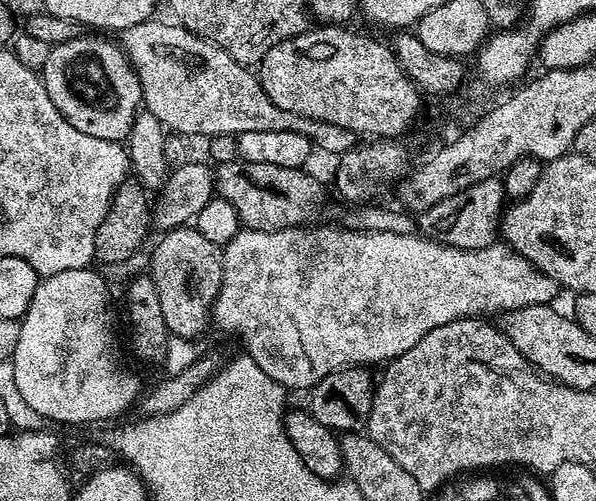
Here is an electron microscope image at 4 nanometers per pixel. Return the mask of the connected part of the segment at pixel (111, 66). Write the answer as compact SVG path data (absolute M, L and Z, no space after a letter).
M79 33L74 39L54 44L41 70L41 78L49 93L49 101L53 101L57 109L61 109L61 117L65 117L65 121L69 121L73 129L81 129L81 133L89 133L89 137L123 141L126 140L133 121L143 107L143 94L141 81L131 59L122 46L111 39L114 38L104 37L99 33Z

